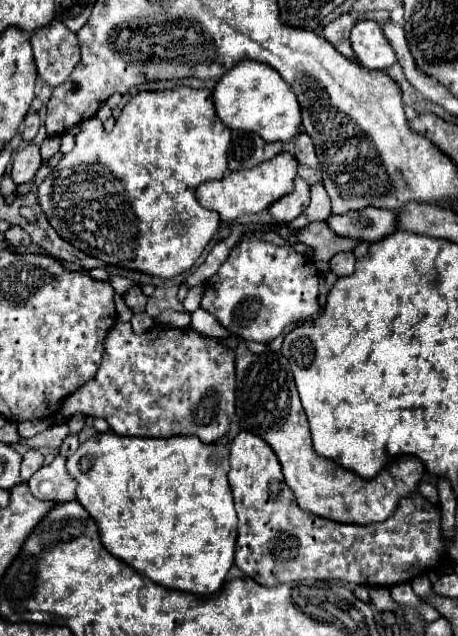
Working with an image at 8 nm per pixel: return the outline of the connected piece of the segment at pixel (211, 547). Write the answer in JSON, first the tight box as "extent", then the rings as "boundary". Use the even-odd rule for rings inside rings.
{"extent":[67,431,237,595],"boundary":[[[113,431],[99,433],[85,443],[79,445],[79,449],[67,457],[67,473],[79,483],[77,485],[77,501],[83,505],[83,509],[95,519],[101,535],[101,543],[107,547],[107,551],[121,559],[123,563],[131,565],[135,571],[143,573],[151,581],[155,581],[161,587],[167,589],[177,589],[177,591],[187,591],[187,593],[197,593],[197,595],[211,595],[215,593],[223,581],[227,571],[233,565],[233,553],[235,553],[235,537],[237,537],[237,515],[233,509],[233,495],[229,483],[227,483],[227,473],[229,473],[229,449],[219,443],[205,445],[197,437],[169,437],[169,439],[151,439],[151,437],[121,437]]]}

